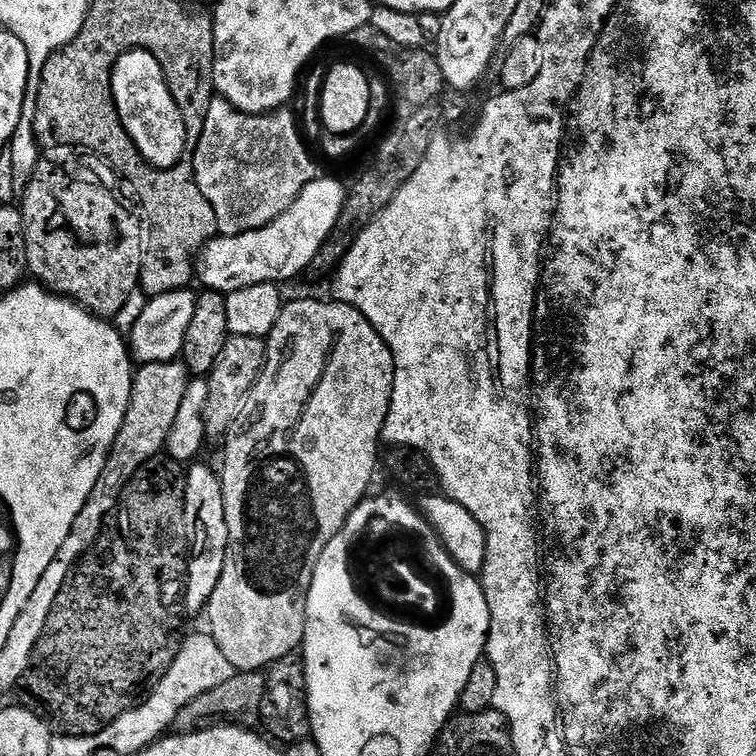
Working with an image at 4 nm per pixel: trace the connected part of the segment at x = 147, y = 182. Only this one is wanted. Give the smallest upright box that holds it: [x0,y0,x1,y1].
[128,162,217,298]

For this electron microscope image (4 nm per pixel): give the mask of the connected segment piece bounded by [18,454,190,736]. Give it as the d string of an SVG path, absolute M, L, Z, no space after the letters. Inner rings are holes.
M167 454L155 456L150 462L146 462L134 474L134 478L124 488L120 496L120 502L111 517L110 523L96 539L96 544L80 559L79 564L72 569L72 573L66 578L62 590L52 603L50 618L46 618L46 630L42 630L42 638L38 638L38 646L34 646L34 654L30 658L30 666L26 670L24 679L20 681L19 691L24 691L23 707L28 708L37 716L48 729L57 736L93 736L101 732L110 722L122 715L126 710L135 708L148 695L150 689L167 675L174 658L180 649L180 641L184 628L184 582L188 578L188 557L190 555L190 521L184 515L184 495L186 494L186 482L184 477L186 468L179 460L172 459Z

